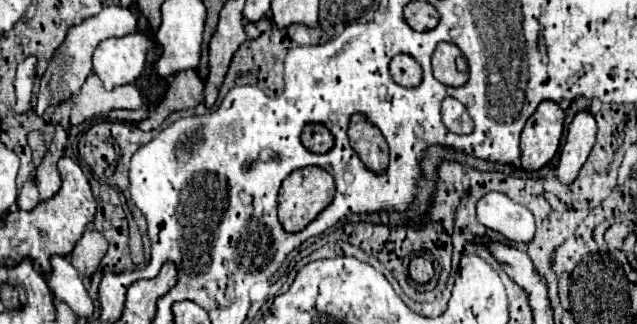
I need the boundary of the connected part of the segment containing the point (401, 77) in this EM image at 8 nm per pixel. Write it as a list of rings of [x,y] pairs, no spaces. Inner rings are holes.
[[[398,54],[390,62],[390,76],[396,84],[404,88],[414,88],[414,86],[420,86],[422,82],[422,68],[412,56]]]

